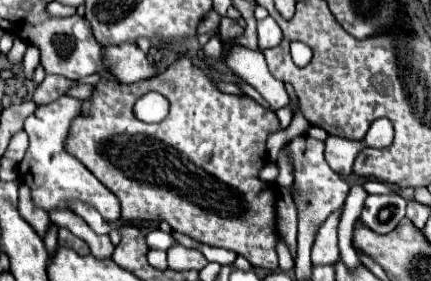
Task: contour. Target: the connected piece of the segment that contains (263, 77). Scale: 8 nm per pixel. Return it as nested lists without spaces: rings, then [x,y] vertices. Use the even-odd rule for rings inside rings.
[[[230,44],[228,54],[226,54],[226,64],[230,66],[230,70],[234,74],[238,74],[250,86],[254,86],[274,110],[280,110],[280,108],[288,106],[290,112],[296,114],[294,102],[290,100],[284,84],[270,74],[262,52],[258,52],[258,50],[252,52],[248,48]]]

